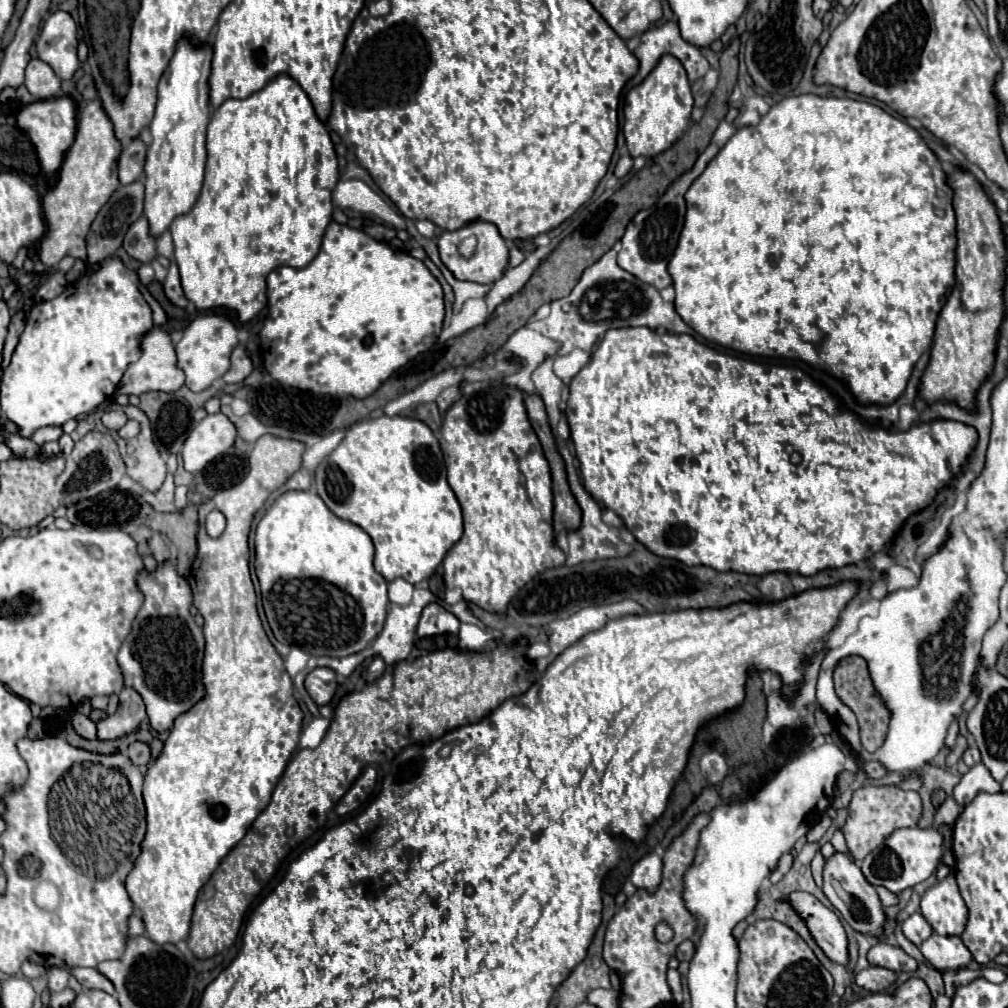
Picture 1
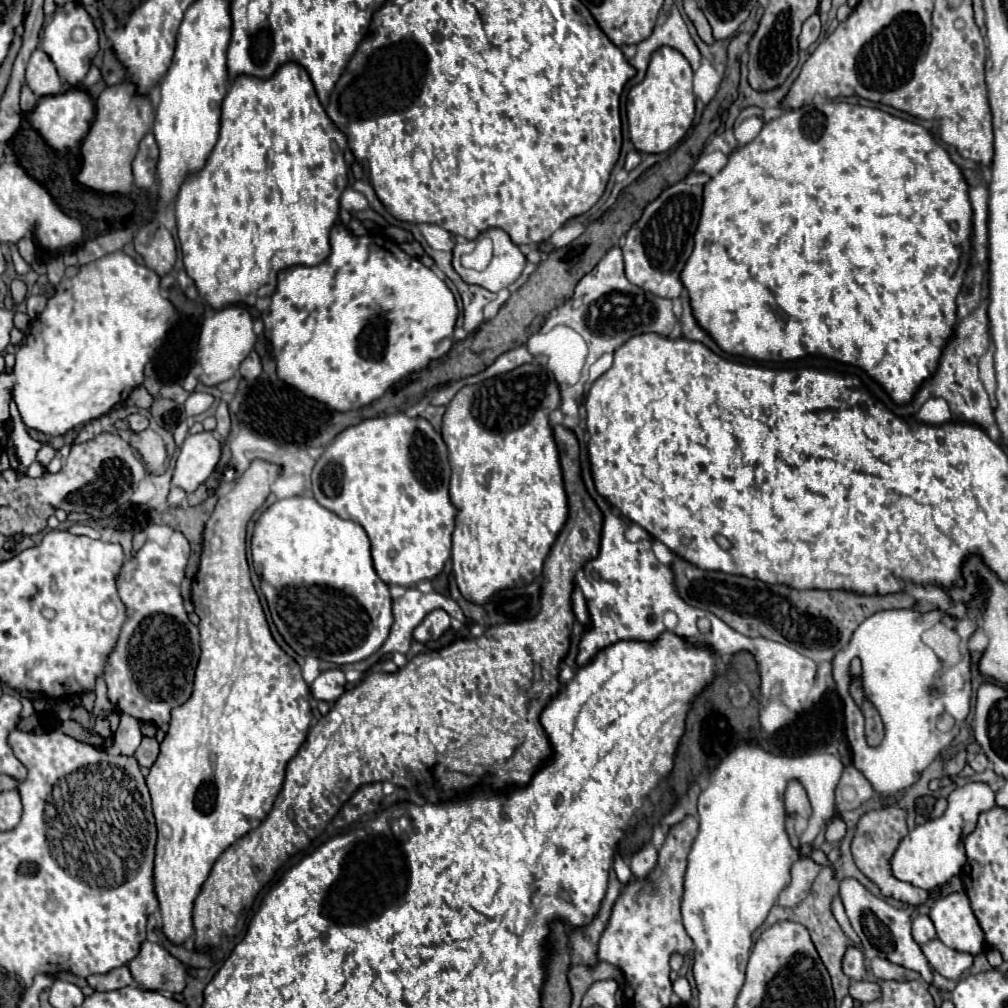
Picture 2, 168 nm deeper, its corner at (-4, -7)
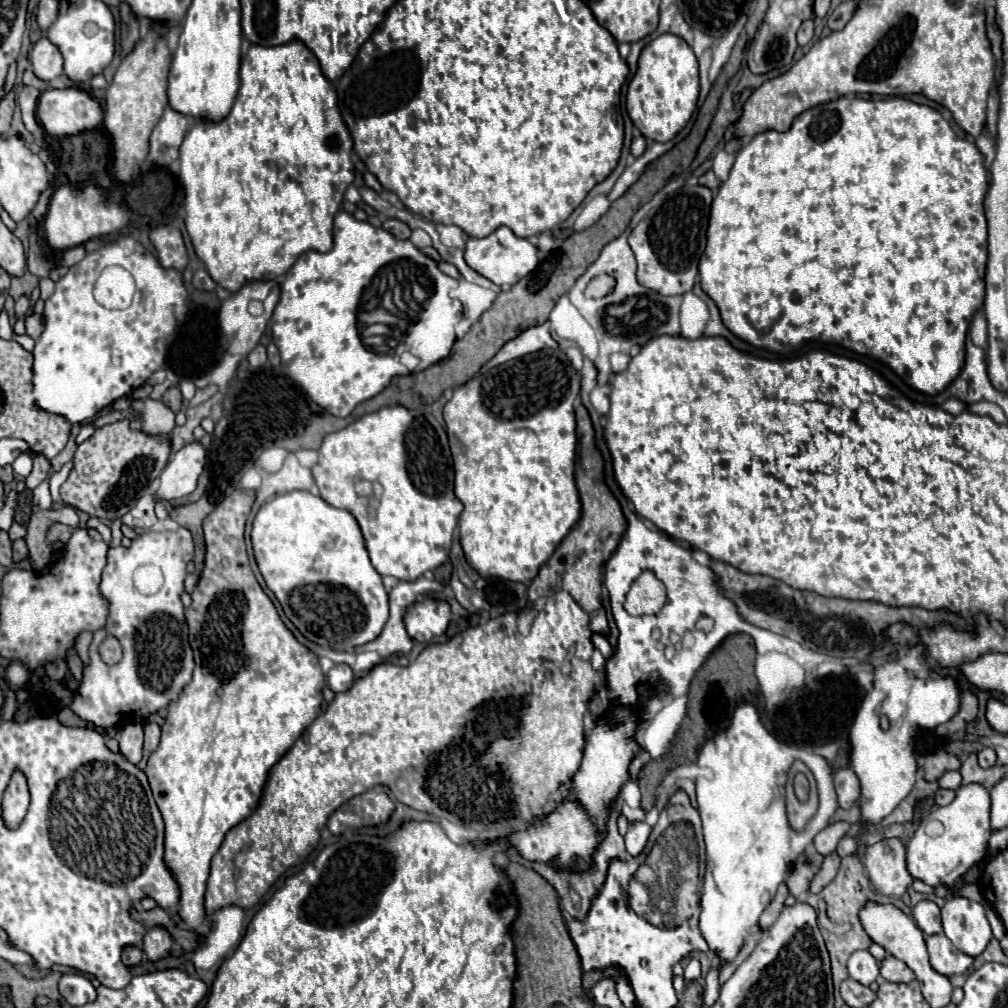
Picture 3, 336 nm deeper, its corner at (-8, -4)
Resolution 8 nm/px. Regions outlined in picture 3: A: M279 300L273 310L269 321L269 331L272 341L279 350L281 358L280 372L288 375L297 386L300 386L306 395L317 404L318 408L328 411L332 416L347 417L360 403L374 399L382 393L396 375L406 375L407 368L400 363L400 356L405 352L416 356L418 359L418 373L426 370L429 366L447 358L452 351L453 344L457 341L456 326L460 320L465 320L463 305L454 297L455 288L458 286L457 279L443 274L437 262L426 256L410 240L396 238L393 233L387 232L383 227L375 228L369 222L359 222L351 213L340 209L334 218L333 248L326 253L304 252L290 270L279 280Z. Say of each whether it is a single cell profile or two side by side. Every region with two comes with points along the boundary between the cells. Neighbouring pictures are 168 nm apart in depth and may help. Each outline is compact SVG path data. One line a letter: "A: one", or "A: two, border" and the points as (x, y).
A: one

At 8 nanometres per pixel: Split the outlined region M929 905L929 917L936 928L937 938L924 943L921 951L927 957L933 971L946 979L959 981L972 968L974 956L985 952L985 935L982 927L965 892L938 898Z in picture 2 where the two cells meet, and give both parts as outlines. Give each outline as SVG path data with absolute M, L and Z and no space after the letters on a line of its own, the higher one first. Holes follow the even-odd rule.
M965 892L938 898L929 905L937 938L946 947L972 956L985 952L985 935Z
M938 938L924 943L921 946L921 951L927 957L933 971L940 973L946 979L961 980L973 965L974 956L950 949Z

